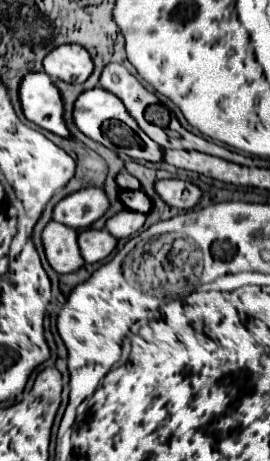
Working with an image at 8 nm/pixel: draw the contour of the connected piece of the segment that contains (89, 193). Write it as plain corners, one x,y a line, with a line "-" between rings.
84,188
56,204
54,220
74,230
86,230
96,220
100,220
108,212
108,208
110,200
104,188

